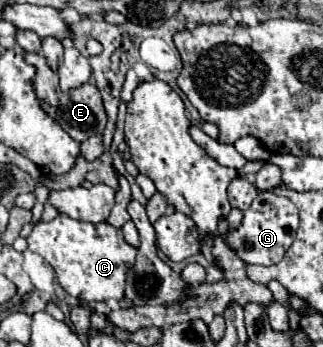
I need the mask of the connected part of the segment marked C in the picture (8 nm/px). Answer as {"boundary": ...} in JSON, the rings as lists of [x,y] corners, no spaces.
{"boundary":[[[53,219],[35,227],[27,237],[29,251],[41,255],[53,267],[59,285],[83,301],[121,301],[125,279],[135,265],[137,249],[123,239],[123,231],[109,223],[79,223],[75,219]]]}

